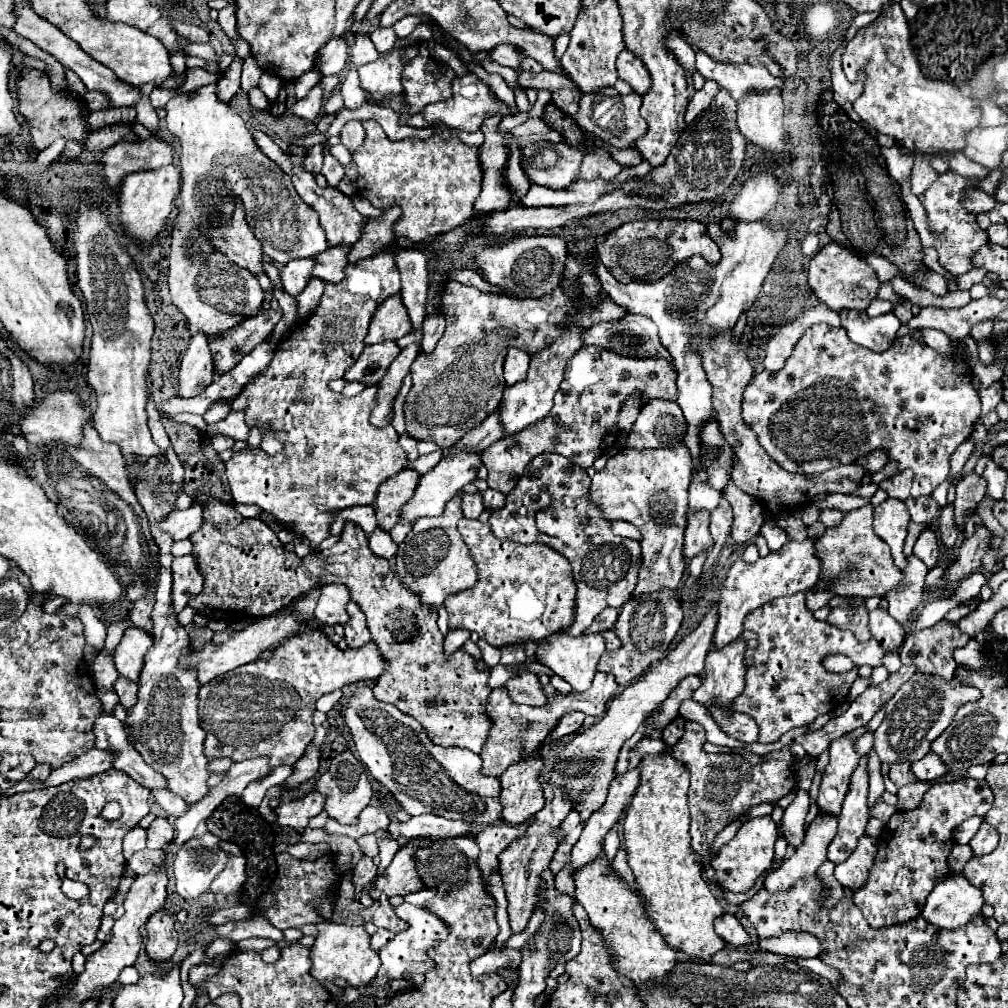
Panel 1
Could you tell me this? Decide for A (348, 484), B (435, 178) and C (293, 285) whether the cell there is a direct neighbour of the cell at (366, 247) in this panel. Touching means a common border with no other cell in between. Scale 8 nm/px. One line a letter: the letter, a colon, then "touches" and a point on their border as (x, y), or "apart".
A: touches (365, 258)
B: touches (397, 218)
C: apart

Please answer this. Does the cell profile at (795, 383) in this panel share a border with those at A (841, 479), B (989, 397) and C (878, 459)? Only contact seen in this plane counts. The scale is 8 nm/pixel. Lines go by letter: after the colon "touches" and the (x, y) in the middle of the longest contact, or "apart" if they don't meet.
A: touches (765, 450)
B: touches (980, 404)
C: touches (874, 451)

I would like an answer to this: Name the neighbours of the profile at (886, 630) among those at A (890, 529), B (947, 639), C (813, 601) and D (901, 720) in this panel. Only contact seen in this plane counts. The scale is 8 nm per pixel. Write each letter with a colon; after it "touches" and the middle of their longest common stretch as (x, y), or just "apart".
A: apart
B: touches (903, 642)
C: apart
D: apart

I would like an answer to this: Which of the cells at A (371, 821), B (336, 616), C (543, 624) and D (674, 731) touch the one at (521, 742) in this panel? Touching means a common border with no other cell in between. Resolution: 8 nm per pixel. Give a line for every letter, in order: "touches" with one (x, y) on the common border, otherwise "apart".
A: apart
B: apart
C: apart
D: apart

